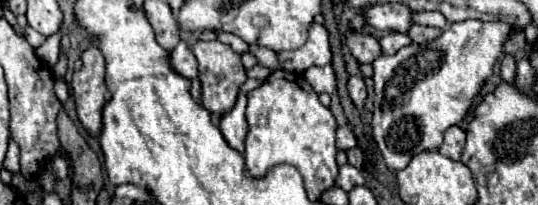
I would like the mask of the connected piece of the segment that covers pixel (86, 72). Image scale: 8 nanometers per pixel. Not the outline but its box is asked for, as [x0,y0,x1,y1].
[70,46,110,136]

